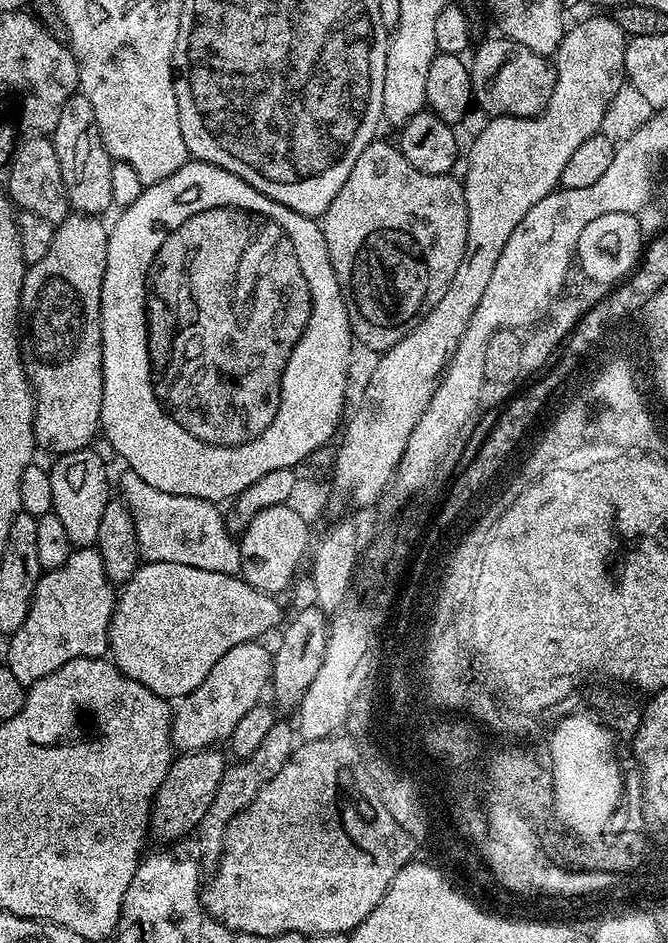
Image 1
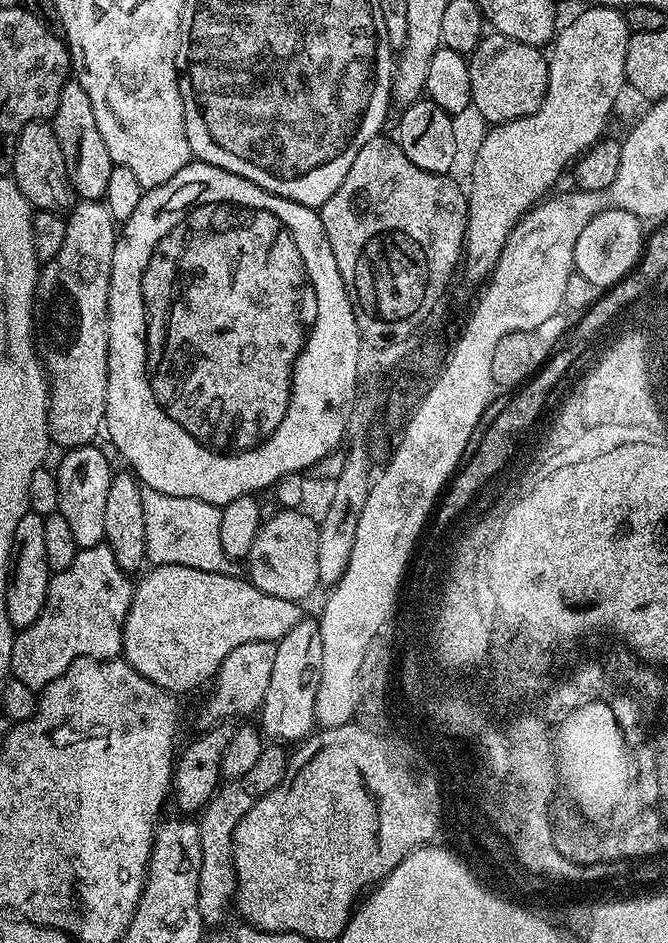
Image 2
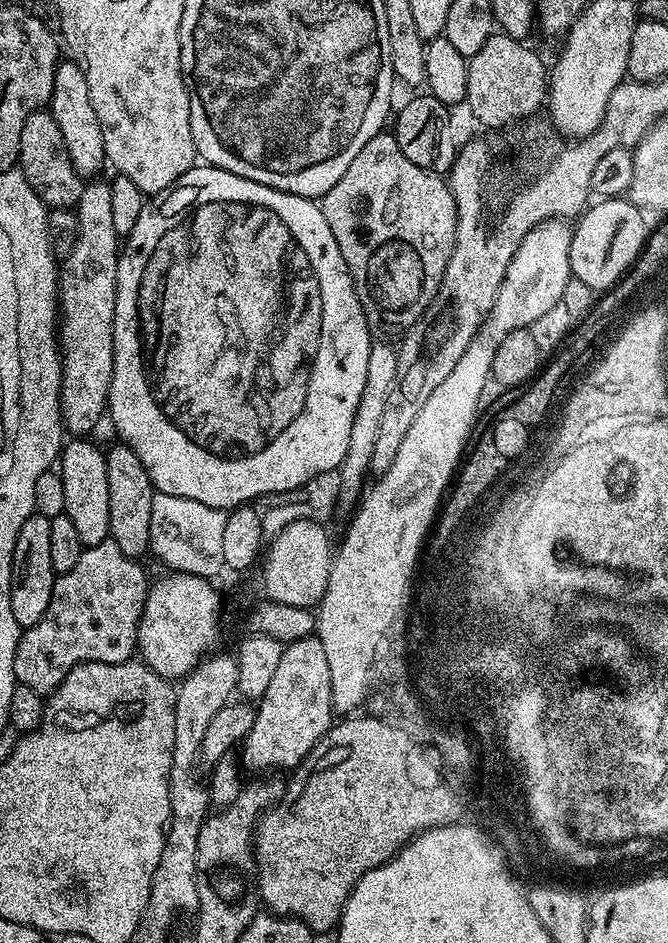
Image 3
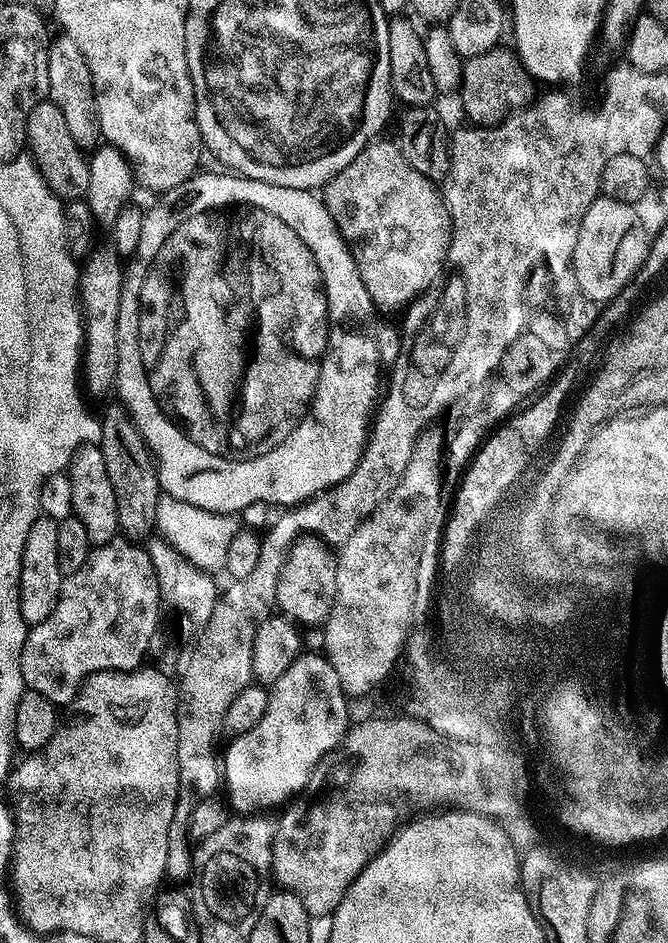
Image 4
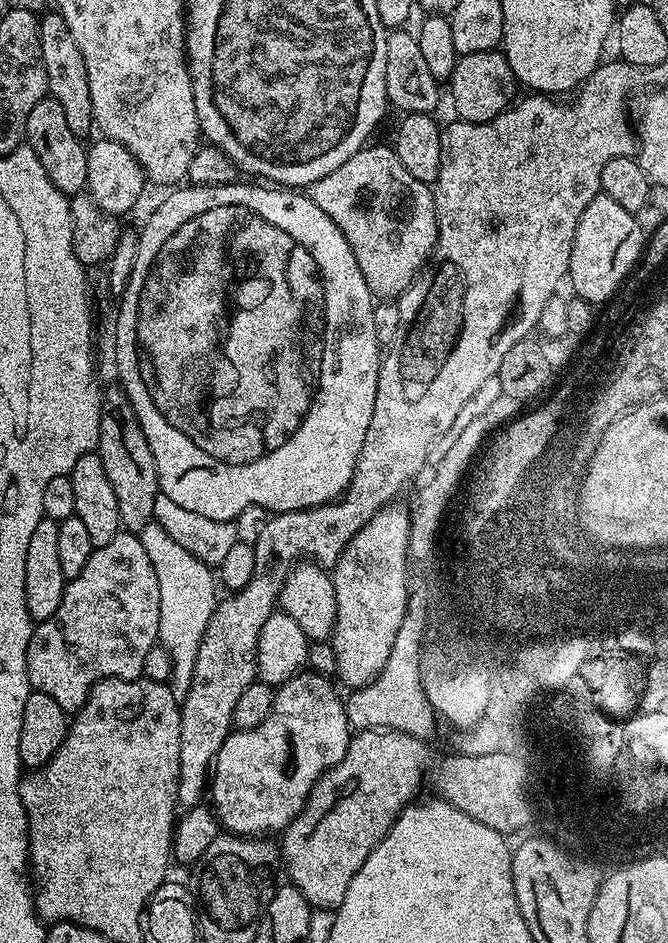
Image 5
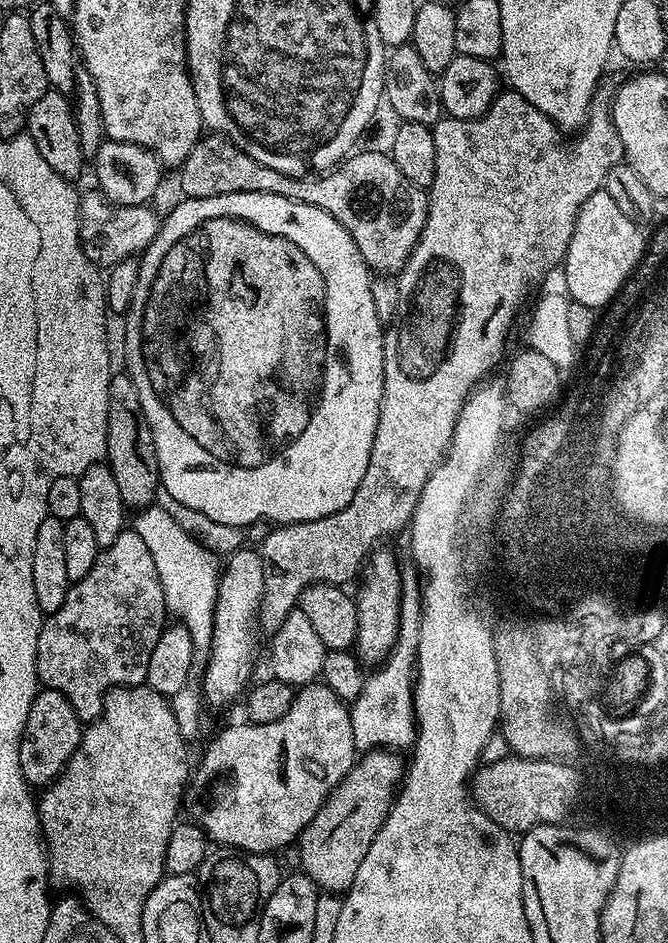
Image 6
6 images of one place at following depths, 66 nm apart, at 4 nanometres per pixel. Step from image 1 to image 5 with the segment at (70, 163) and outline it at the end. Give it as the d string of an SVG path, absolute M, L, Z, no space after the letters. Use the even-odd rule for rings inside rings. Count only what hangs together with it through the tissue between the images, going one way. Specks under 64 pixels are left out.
M45 11L39 17L39 22L48 95L54 97L58 106L62 106L62 110L66 113L66 123L70 125L70 130L74 130L76 136L91 137L93 135L91 132L94 132L94 117L90 102L90 78L86 74L86 62L82 58L82 50L78 50L78 42L74 42L60 11Z

